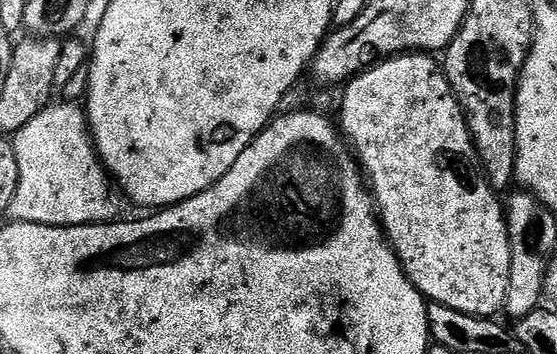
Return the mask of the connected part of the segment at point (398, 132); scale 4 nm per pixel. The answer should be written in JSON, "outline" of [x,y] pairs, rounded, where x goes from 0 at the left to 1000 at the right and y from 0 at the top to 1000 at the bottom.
{"outline":[[[722,153],[700,158],[697,169],[641,206],[632,226],[618,240],[619,263],[612,271],[612,339],[609,370],[619,387],[632,432],[641,444],[643,466],[666,534],[670,573],[680,602],[686,644],[691,647],[691,675],[706,698],[706,715],[716,729],[727,782],[756,825],[765,850],[794,859],[810,876],[824,876],[831,887],[885,898],[907,867],[910,808],[917,785],[917,695],[914,692],[914,641],[907,633],[907,588],[892,568],[894,545],[871,511],[871,489],[856,460],[856,427],[842,376],[831,311],[817,277],[799,218],[794,184],[785,181],[770,153]]]}

